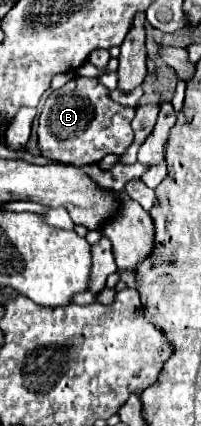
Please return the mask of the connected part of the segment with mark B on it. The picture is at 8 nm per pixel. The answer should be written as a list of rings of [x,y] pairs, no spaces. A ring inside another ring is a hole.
[[[73,78],[59,90],[53,90],[43,106],[43,112],[39,116],[39,148],[45,156],[73,166],[99,162],[107,154],[125,154],[127,148],[133,144],[133,116],[135,108],[113,102],[109,98],[109,90],[103,84],[99,84],[97,78]]]

